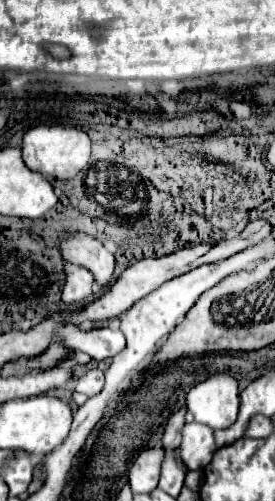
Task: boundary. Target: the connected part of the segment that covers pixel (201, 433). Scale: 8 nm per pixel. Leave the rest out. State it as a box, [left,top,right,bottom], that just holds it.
[181,422,217,470]

